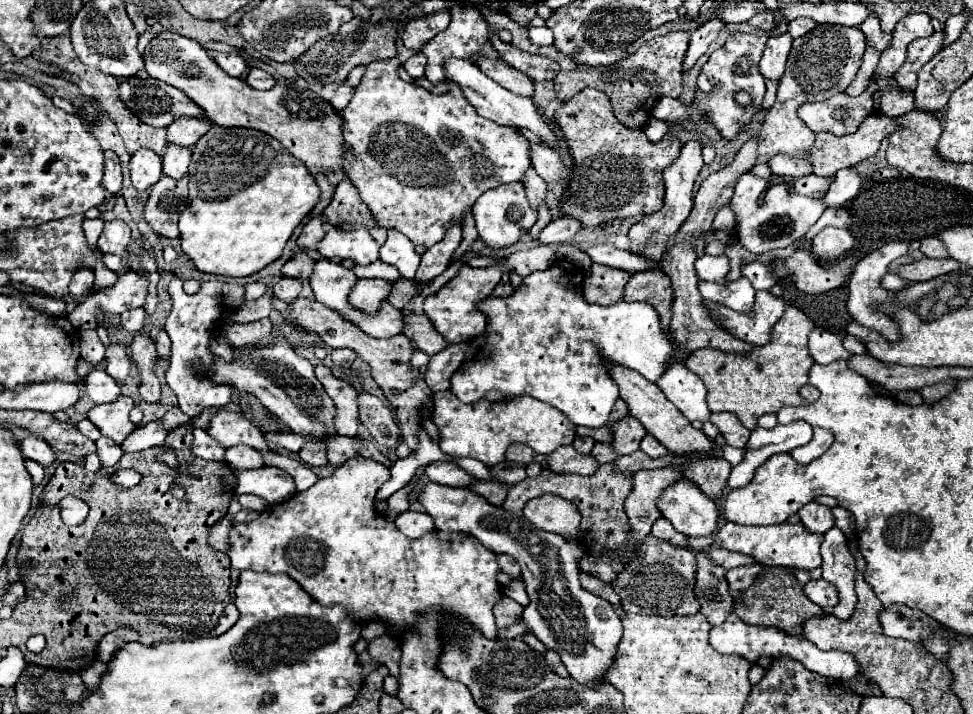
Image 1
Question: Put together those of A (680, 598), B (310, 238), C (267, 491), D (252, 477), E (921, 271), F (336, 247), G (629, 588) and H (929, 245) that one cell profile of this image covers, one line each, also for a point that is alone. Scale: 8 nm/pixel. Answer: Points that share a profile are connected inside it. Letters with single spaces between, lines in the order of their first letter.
A G
B
C D
E
F
H

